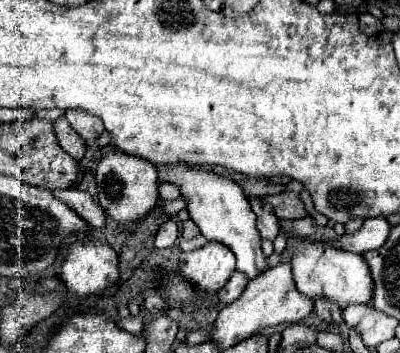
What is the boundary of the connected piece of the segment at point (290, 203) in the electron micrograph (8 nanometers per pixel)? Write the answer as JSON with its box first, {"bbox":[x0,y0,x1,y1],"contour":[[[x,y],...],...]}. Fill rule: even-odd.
{"bbox":[262,192,306,218],"contour":[[[284,192],[284,194],[272,194],[272,196],[262,196],[262,202],[268,202],[274,208],[274,214],[282,218],[304,218],[306,210],[296,192]]]}

